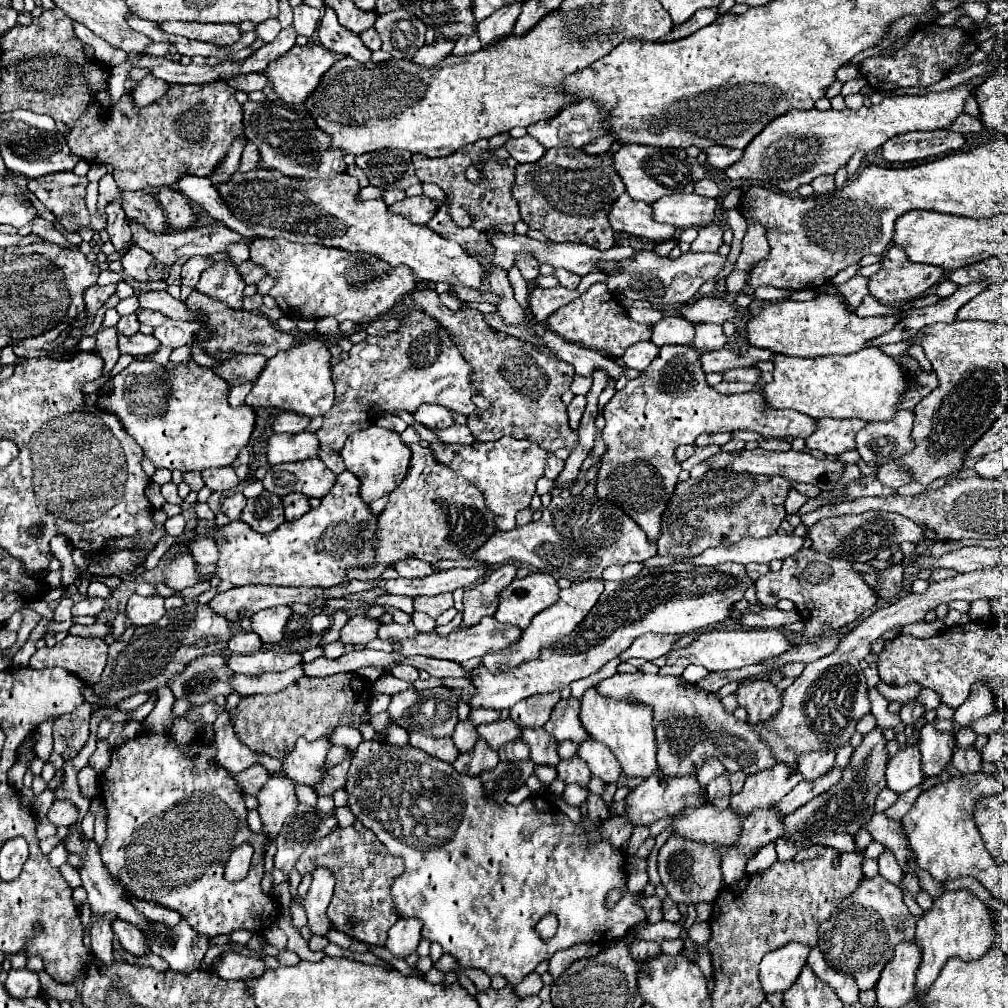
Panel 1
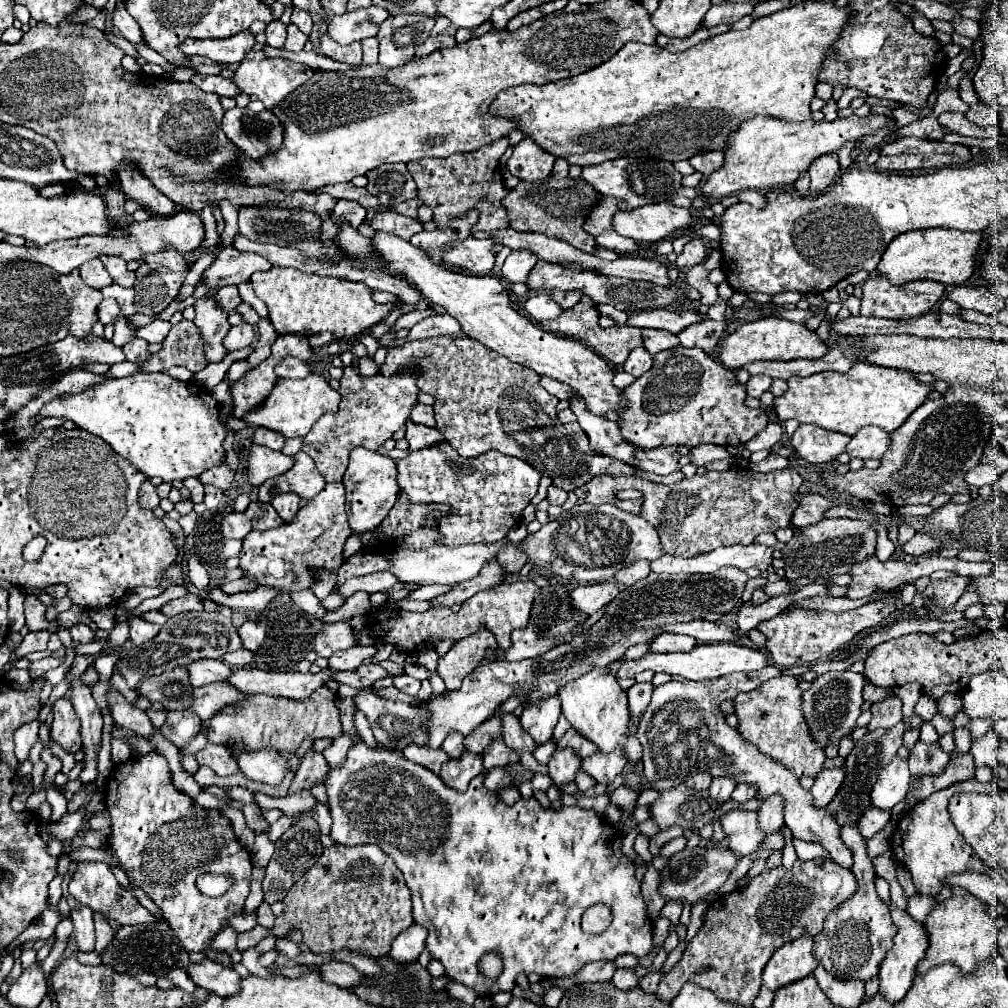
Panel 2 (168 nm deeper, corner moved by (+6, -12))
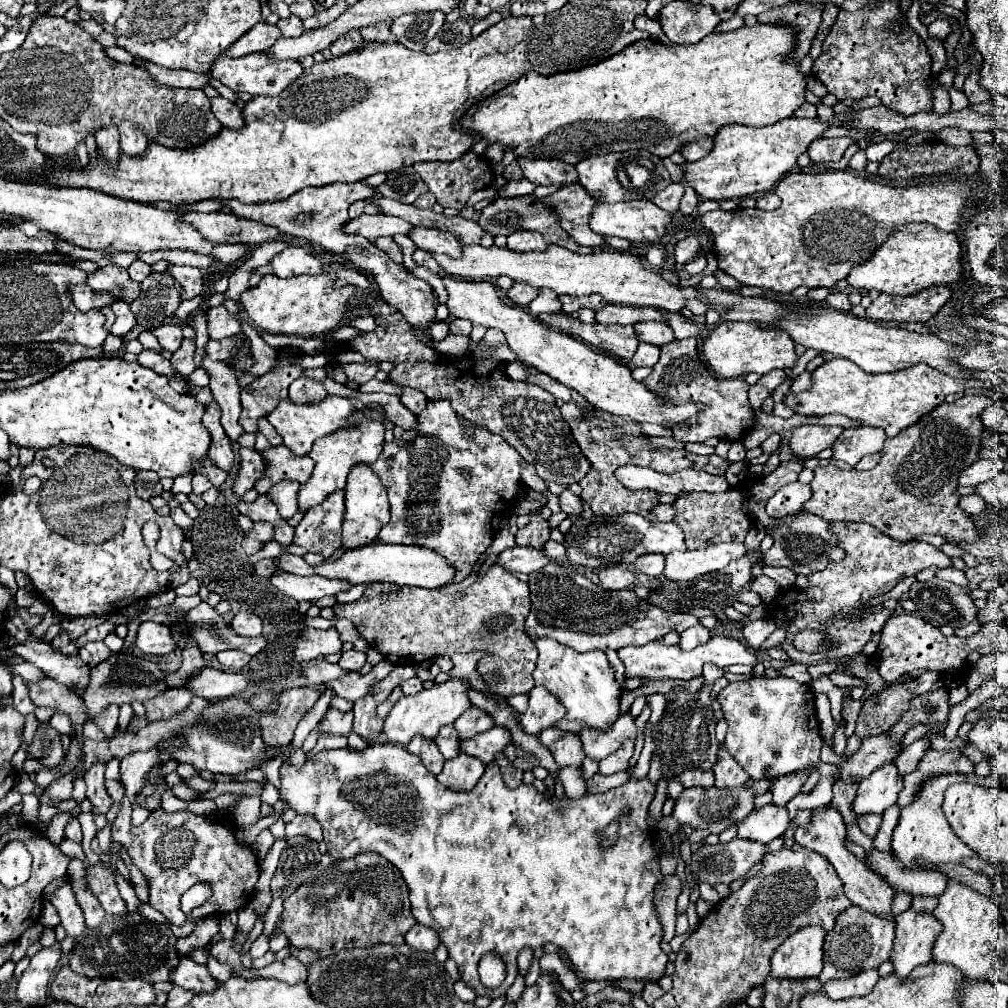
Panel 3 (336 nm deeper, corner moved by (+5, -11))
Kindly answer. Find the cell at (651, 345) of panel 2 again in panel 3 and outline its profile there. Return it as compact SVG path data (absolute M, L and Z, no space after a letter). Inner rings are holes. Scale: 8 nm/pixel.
M655 321L637 323L635 333L643 343L651 343L651 345L657 345L657 347L663 347L663 345L667 345L667 343L671 343L675 339L673 329L669 329L669 325L655 323Z

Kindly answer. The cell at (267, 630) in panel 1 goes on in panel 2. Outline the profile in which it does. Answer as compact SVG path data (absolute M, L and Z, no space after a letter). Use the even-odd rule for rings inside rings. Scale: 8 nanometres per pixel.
M246 620L246 622L238 628L238 634L240 634L242 642L244 642L244 648L256 652L256 650L262 646L264 638L266 638L266 626L264 626L262 622Z

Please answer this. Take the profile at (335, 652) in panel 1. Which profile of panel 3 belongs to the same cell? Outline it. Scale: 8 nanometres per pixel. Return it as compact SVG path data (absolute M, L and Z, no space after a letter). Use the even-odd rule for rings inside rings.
M351 649L351 651L343 651L343 653L341 653L339 665L341 665L345 671L361 671L361 667L365 665L365 659L367 659L365 653Z

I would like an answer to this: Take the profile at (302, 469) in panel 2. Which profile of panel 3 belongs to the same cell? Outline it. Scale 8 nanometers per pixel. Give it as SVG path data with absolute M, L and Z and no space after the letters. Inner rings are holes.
M285 445L271 447L271 449L263 451L261 455L269 463L269 467L265 469L265 475L255 483L255 489L261 495L267 493L273 485L277 485L277 481L293 479L293 481L305 483L311 477L313 467L315 467L315 463L313 463L313 459L309 455L297 457Z

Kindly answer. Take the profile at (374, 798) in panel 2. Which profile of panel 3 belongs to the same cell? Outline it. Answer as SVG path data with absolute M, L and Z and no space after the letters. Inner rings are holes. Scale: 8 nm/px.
M373 743L367 745L363 751L351 751L349 747L345 749L333 749L333 751L321 751L317 753L311 761L307 761L301 769L295 767L281 767L281 799L293 807L297 813L309 813L313 817L317 817L317 821L323 827L323 839L327 843L327 851L329 855L333 855L335 859L351 859L355 857L359 851L375 851L379 855L383 855L387 861L391 861L403 875L407 887L409 887L409 901L411 901L411 911L417 919L417 923L423 923L431 929L437 931L439 941L447 947L449 957L457 963L461 981L465 985L469 985L477 995L489 995L491 999L497 999L501 995L505 995L505 991L513 985L515 977L517 977L517 955L525 949L537 949L543 947L545 943L553 943L561 949L567 951L571 963L577 967L577 973L585 979L621 979L621 977L629 977L629 979L651 979L651 981L659 981L663 977L665 971L665 963L667 963L667 955L661 951L659 943L663 937L663 929L657 921L657 915L653 911L653 887L655 883L663 877L659 871L659 863L657 863L657 853L653 849L653 839L647 827L647 809L649 803L653 801L655 795L655 787L647 781L647 779L629 779L625 785L611 789L607 793L601 795L583 795L581 799L545 799L541 793L535 791L533 785L519 785L517 789L509 789L505 787L505 783L501 781L501 771L497 763L489 763L485 767L483 777L477 781L477 785L471 791L459 793L459 791L451 791L447 787L443 787L437 777L433 773L429 773L425 769L425 765L421 763L421 759L413 753L409 753L407 749L403 749L401 745L389 745L389 743ZM629 809L627 819L621 821L619 825L619 837L613 845L603 847L601 845L601 833L605 831L605 827L609 823L613 823L617 819L617 815ZM487 951L497 951L501 953L505 965L507 965L507 977L505 981L497 987L497 989L487 989L481 985L479 975L477 975L477 963L481 959L483 953Z

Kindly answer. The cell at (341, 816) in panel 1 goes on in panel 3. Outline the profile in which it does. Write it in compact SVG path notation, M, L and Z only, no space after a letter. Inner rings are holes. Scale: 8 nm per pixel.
M297 815L291 823L287 823L285 825L285 833L287 833L287 837L307 835L309 839L315 839L315 841L323 839L321 823L315 817L305 817L305 815Z

